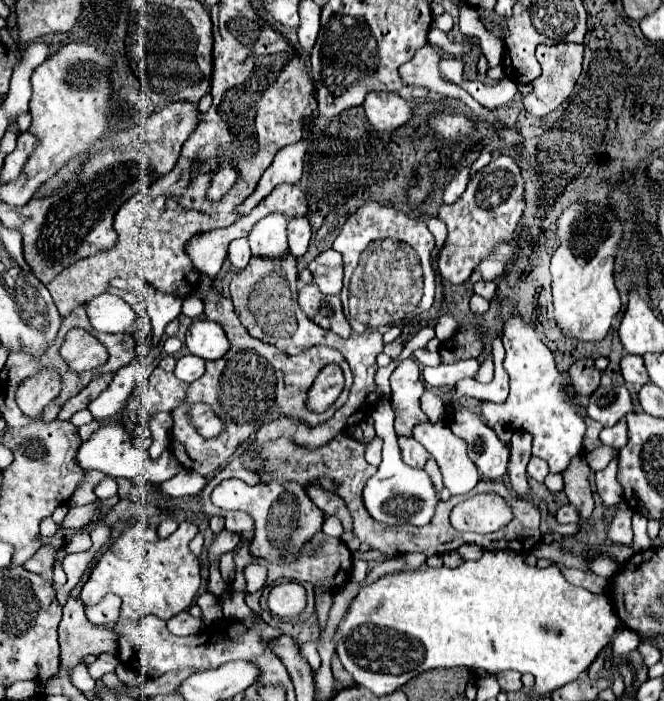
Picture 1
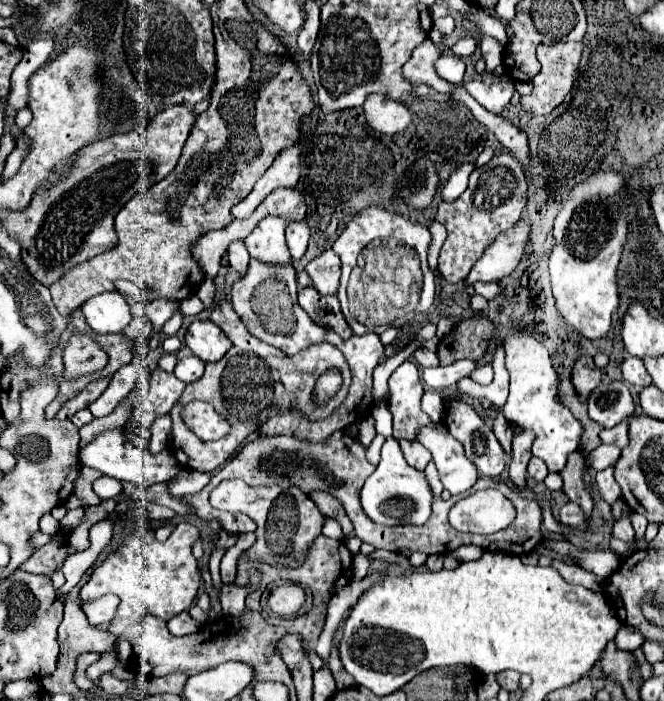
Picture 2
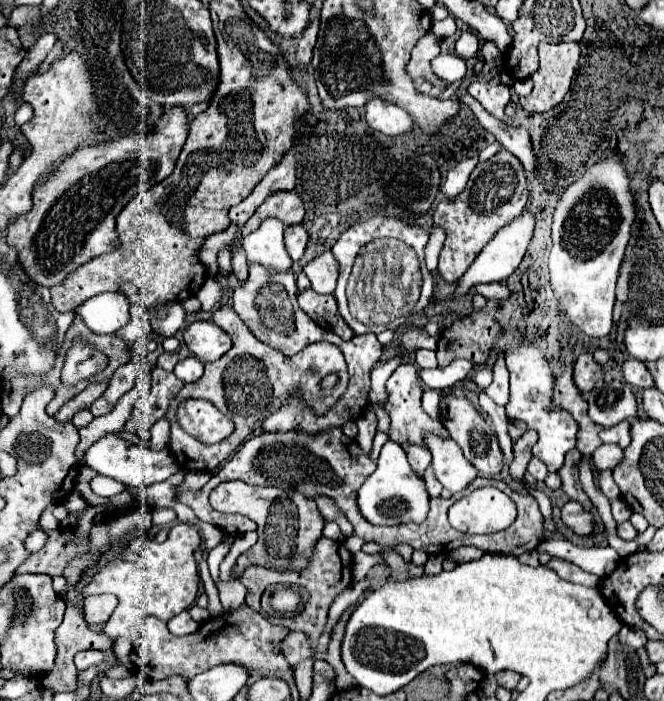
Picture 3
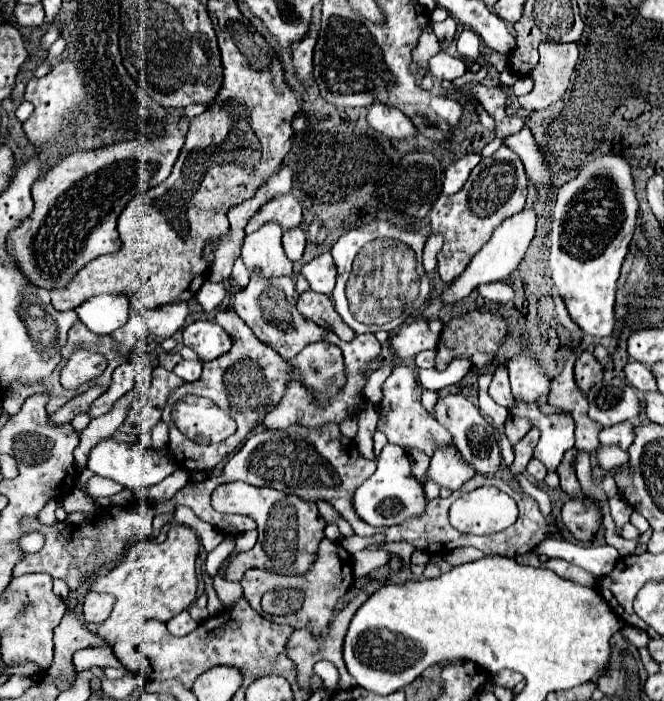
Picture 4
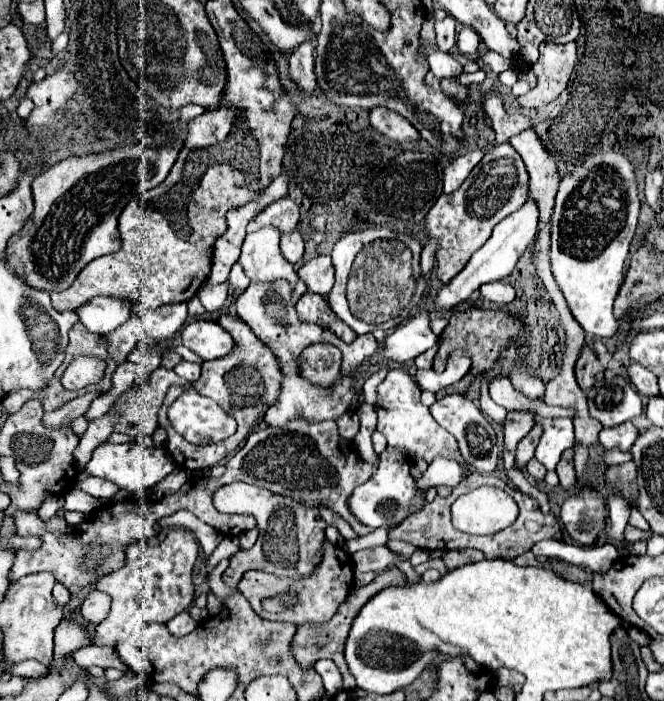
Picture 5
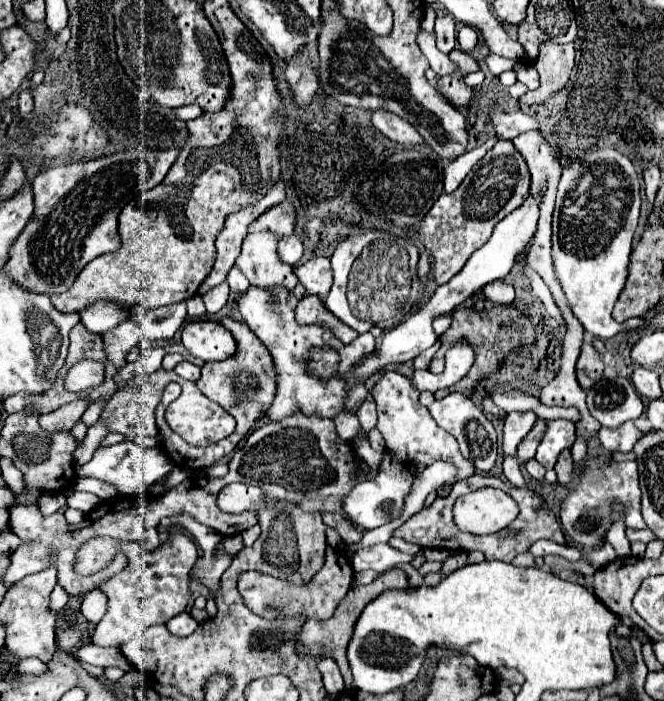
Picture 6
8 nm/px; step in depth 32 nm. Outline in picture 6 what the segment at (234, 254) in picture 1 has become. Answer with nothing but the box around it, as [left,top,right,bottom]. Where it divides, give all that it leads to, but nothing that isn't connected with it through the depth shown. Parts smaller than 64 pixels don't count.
[226,268,248,294]

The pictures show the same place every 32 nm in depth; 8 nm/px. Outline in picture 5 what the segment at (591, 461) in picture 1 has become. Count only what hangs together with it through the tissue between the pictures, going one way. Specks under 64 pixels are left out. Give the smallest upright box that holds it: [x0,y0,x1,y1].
[603,448,632,467]

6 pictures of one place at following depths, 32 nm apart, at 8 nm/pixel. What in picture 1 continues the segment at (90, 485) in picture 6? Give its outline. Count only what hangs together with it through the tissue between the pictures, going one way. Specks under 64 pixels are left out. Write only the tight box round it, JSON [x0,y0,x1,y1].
[94,477,118,500]

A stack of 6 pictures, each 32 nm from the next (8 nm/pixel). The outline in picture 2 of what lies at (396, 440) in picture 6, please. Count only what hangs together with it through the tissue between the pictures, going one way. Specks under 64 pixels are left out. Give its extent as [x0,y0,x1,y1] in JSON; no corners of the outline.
[388,360,434,440]

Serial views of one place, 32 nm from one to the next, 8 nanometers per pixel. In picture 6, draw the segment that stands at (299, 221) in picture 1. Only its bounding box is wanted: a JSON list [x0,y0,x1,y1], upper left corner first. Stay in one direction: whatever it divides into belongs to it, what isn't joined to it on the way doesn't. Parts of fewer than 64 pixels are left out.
[278,234,302,266]

